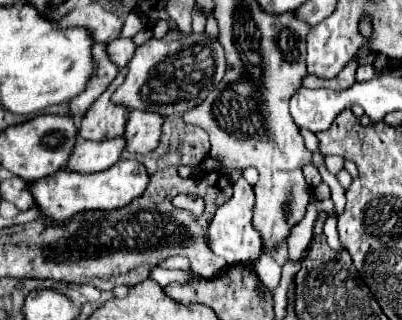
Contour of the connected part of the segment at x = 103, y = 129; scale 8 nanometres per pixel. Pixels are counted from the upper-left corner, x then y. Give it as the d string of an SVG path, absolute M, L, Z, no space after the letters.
M124 66L118 72L116 80L106 88L106 92L84 114L84 118L80 122L80 130L78 130L80 140L104 140L104 138L114 138L124 132L128 110L124 104L114 104L112 94L124 82L124 76L128 72L126 68L128 66Z

